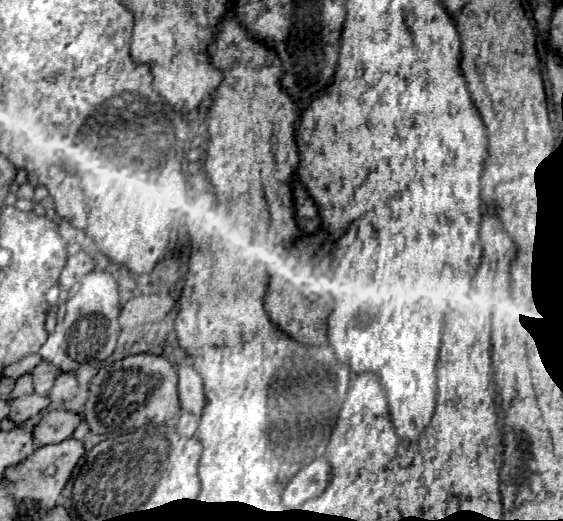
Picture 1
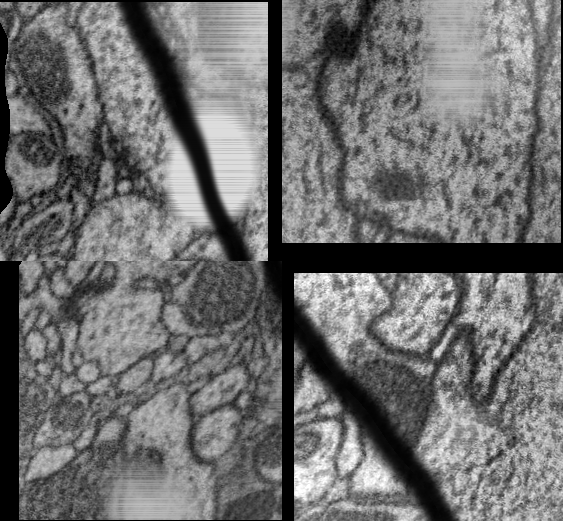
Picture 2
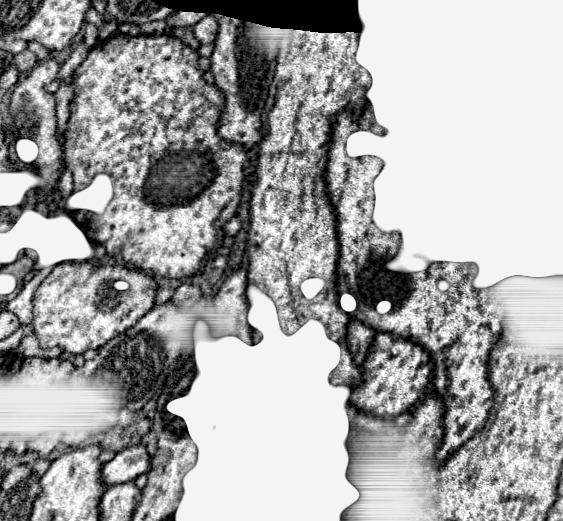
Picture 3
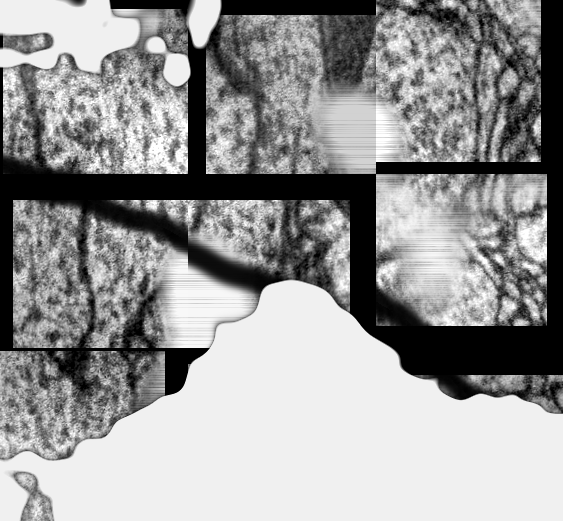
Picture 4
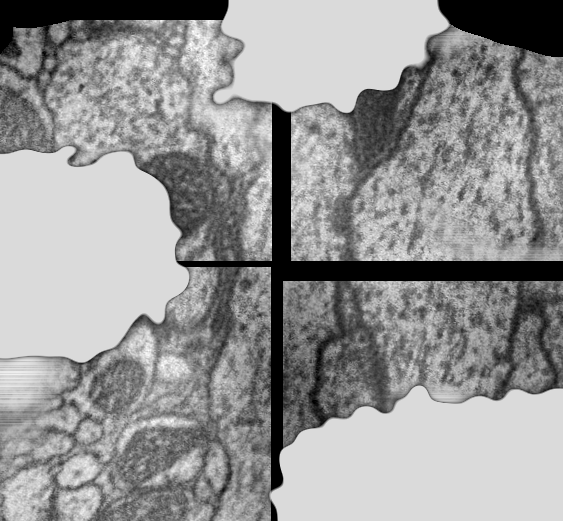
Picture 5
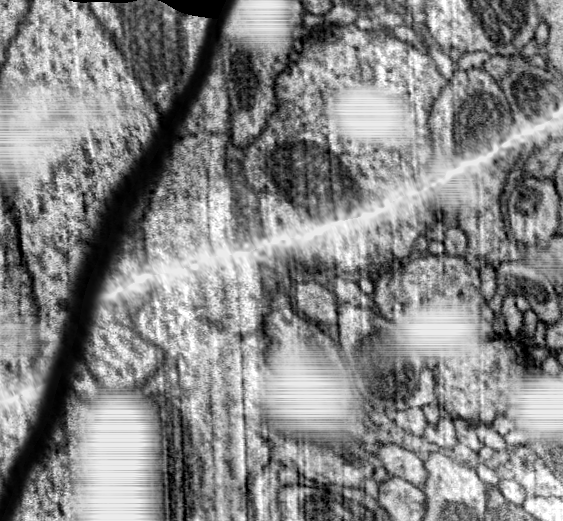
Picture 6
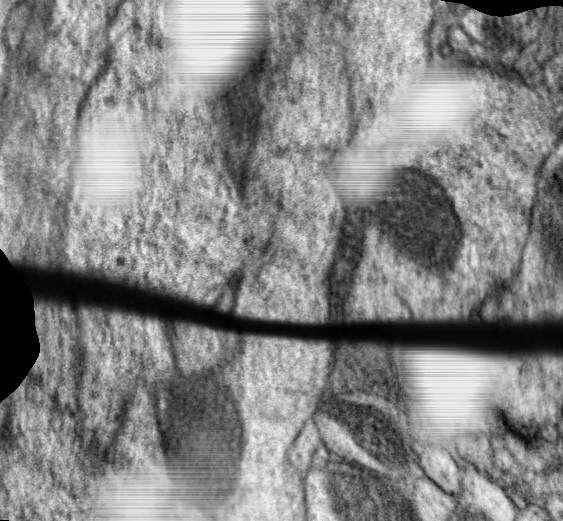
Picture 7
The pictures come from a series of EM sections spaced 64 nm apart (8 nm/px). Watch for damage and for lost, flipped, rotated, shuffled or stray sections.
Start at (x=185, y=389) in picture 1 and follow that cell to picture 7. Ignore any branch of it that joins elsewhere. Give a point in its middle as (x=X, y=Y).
(x=308, y=441)

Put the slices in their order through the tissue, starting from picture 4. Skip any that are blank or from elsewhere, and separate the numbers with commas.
4, 3, 2, 6, 7, 5, 1

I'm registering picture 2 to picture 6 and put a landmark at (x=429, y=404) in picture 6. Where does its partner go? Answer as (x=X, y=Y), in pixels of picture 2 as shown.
(x=179, y=339)

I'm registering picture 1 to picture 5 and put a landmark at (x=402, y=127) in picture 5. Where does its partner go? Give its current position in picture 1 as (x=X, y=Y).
(x=331, y=51)

